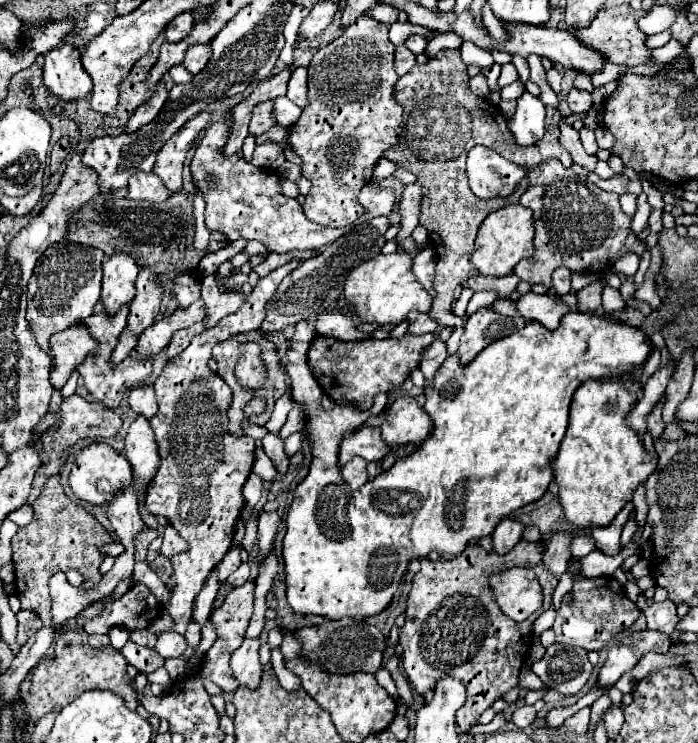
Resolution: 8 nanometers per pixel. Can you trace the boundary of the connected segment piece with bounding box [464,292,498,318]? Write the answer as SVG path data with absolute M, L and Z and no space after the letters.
M476 292L476 294L470 298L470 302L468 302L468 308L466 308L464 318L470 316L470 314L472 314L474 310L478 310L480 306L490 306L496 298L498 298L496 292Z

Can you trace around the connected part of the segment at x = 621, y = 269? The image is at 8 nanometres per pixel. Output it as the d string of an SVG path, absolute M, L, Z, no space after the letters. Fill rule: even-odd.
M632 252L624 254L612 266L612 271L615 273L623 273L626 276L633 276L639 268L640 258Z

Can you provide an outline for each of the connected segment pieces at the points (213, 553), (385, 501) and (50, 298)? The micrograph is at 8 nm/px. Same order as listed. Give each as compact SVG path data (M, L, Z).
M300 262L284 264L260 278L252 294L246 298L246 304L242 304L238 312L222 318L218 326L194 336L190 346L180 356L168 360L154 384L158 412L150 424L156 434L162 464L146 490L146 510L166 516L178 534L188 542L188 552L170 556L172 578L176 582L172 586L172 598L166 604L166 610L172 614L176 622L174 630L180 634L188 628L192 604L202 590L204 580L212 574L232 544L232 528L244 508L242 486L252 470L256 450L254 438L220 438L228 432L228 418L224 412L232 402L232 390L218 374L210 372L208 360L218 342L228 340L234 334L260 328L268 300L276 294L284 276L288 276L298 264Z
M568 312L562 316L562 322L560 322L560 328L556 328L556 332L548 332L544 326L538 326L536 322L528 322L526 328L522 328L520 332L512 334L512 336L506 336L504 340L498 340L498 342L492 342L488 348L484 348L480 352L480 356L476 356L476 360L472 360L466 368L460 366L458 362L458 356L450 356L446 358L446 362L442 364L442 368L438 370L436 378L434 378L434 386L430 388L424 388L424 396L426 396L426 412L428 416L432 418L434 422L434 430L432 430L432 436L428 436L424 440L424 444L408 458L402 458L398 460L390 470L382 472L380 476L376 476L372 482L366 482L360 490L350 490L348 484L340 478L340 468L338 468L338 446L342 442L342 436L346 432L352 432L356 430L360 424L364 424L364 420L368 420L368 416L378 416L388 398L386 394L378 394L374 398L374 406L364 410L364 412L356 412L356 408L352 408L352 404L338 404L334 410L324 410L320 406L320 384L316 384L316 378L312 376L312 372L308 372L308 360L306 360L306 354L308 354L308 344L302 342L302 344L294 344L288 352L286 352L286 372L288 372L288 378L292 382L292 396L296 402L304 404L304 410L308 414L308 422L306 422L306 432L312 440L310 448L312 448L312 464L310 464L310 472L308 476L296 486L296 492L294 492L294 502L288 510L288 516L286 516L286 536L284 536L284 542L282 542L282 558L284 558L284 570L286 570L286 598L288 598L288 604L292 606L294 612L298 614L318 614L318 616L324 616L324 618L330 618L330 620L340 620L344 616L350 616L350 618L366 618L366 616L374 616L374 614L380 614L392 600L398 584L400 584L400 578L402 574L406 572L406 566L412 558L422 558L422 556L428 556L432 550L438 550L440 554L450 554L450 556L458 556L464 546L470 542L470 540L478 540L482 536L490 536L496 528L496 524L512 514L514 510L518 510L520 506L526 506L530 502L536 502L548 488L550 480L552 480L552 466L550 466L550 460L556 456L558 452L558 446L560 446L560 440L564 438L564 432L566 432L566 426L568 426L568 408L570 408L570 400L572 400L572 394L574 390L586 382L586 380L602 380L602 378L610 378L614 370L618 368L640 368L648 356L652 352L652 346L648 342L648 338L644 336L644 332L636 326L628 326L624 322L614 322L614 320L608 320L608 316L604 314L588 314L588 312Z
M56 242L52 244L40 258L34 268L34 274L28 282L28 314L26 320L38 340L38 346L52 358L52 352L48 352L48 338L54 332L66 330L72 322L82 320L92 314L94 304L100 300L100 290L102 290L102 250L90 248L90 246L80 246L76 242Z

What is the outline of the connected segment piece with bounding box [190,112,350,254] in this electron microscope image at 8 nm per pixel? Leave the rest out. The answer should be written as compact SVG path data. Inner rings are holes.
M230 112L220 120L214 122L202 142L198 144L196 154L190 165L194 186L204 192L206 198L206 228L214 232L222 232L230 242L234 240L258 240L266 246L268 252L292 252L292 250L314 250L326 244L332 244L348 228L326 228L320 224L310 222L298 200L280 194L280 176L276 170L256 168L244 158L224 156L222 148L228 138L228 124ZM212 174L212 180L208 180Z

